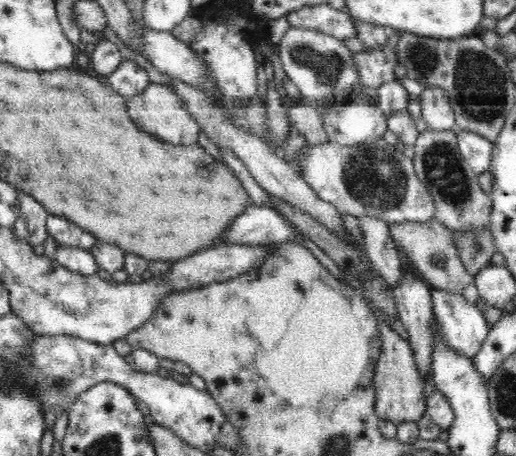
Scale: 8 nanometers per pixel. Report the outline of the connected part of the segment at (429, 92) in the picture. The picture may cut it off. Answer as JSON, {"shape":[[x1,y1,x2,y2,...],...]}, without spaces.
{"shape":[[425,87,418,98,422,118,429,129,451,131,456,127,455,114,448,109,447,98,442,89]]}

